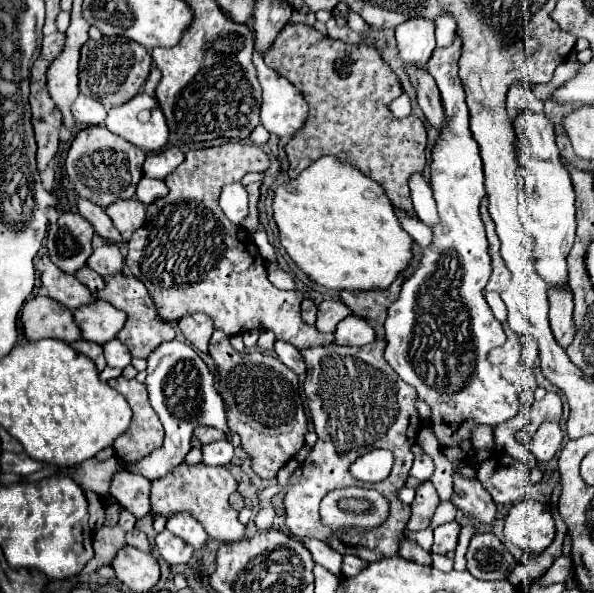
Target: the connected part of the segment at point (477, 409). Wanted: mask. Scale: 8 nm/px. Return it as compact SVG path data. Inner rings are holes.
M456 36L452 46L434 50L432 62L428 62L428 72L434 76L440 88L442 104L446 110L446 126L438 138L438 144L432 150L432 164L430 164L430 174L432 174L430 184L434 190L434 200L438 204L440 224L432 228L434 242L422 250L424 256L420 260L420 268L412 274L410 280L402 284L402 292L398 300L388 308L388 318L384 324L386 340L388 340L384 358L388 360L388 364L392 364L396 374L406 384L416 388L418 398L432 408L432 418L430 418L432 428L442 446L452 446L468 438L476 424L498 426L500 422L512 420L520 410L518 394L522 390L522 382L518 374L508 370L498 370L488 362L488 352L496 346L502 346L506 342L506 334L502 330L502 324L494 318L490 306L482 296L482 290L492 272L488 240L484 234L484 224L478 214L478 206L486 190L484 190L484 170L482 170L480 152L468 128L468 108L464 102L462 82L458 78L460 46L462 42ZM464 422L466 422L466 434L456 434L456 428Z

